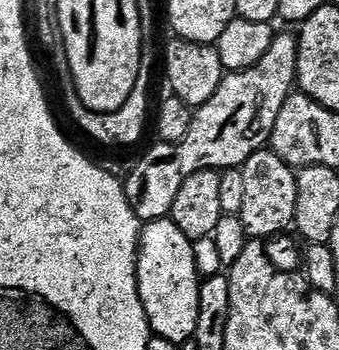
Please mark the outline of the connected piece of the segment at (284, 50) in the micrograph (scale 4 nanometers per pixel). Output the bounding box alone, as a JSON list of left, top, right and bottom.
[125,34,299,224]

